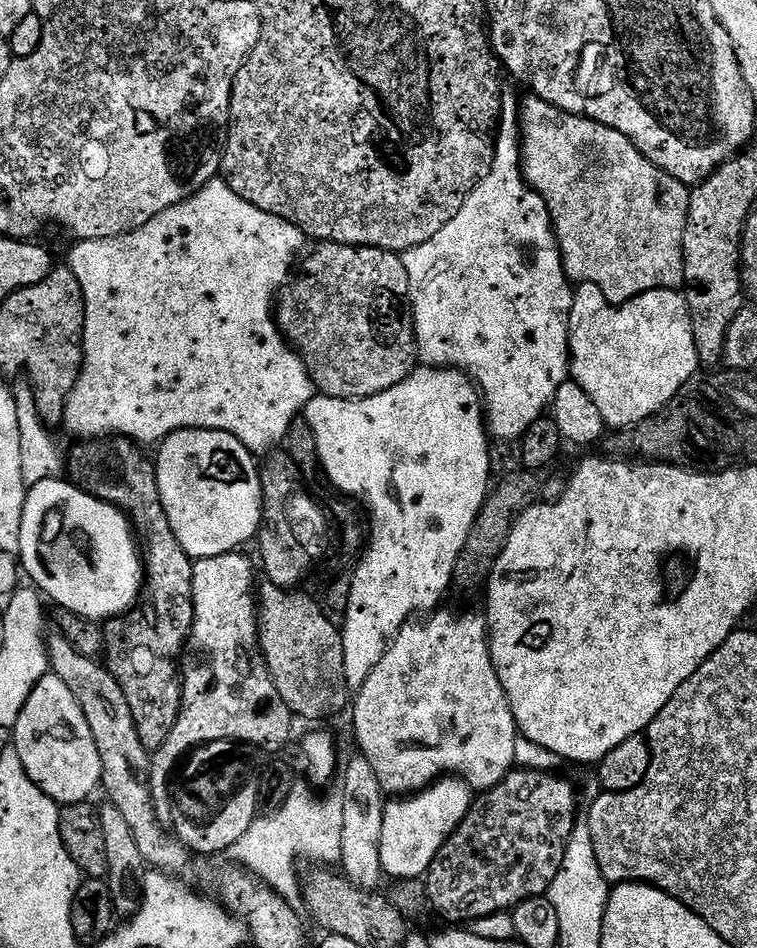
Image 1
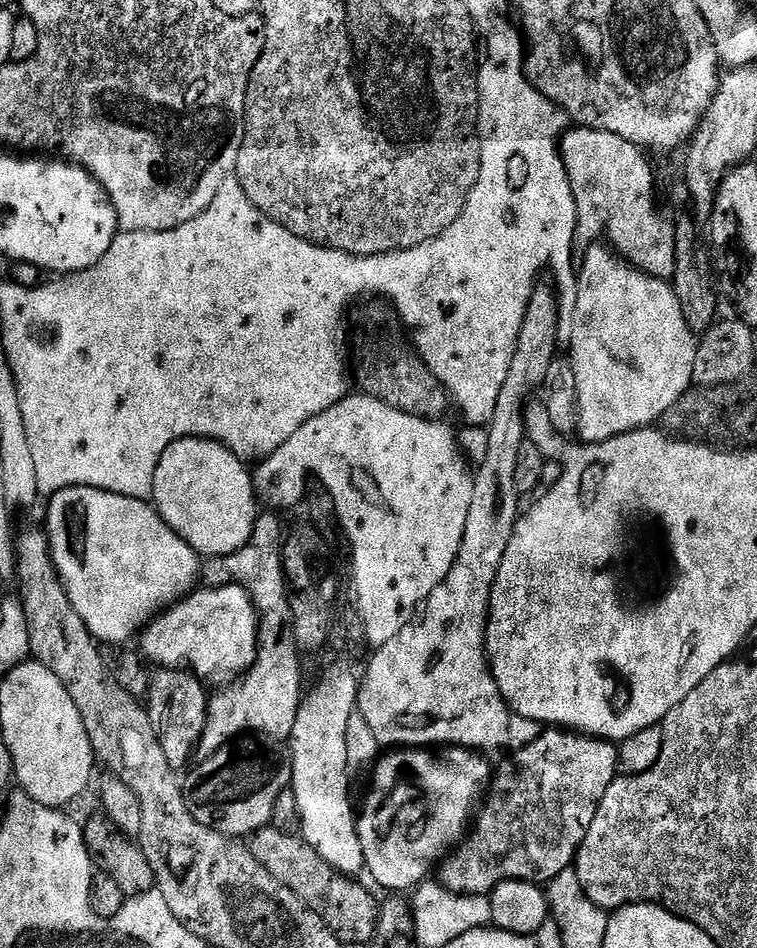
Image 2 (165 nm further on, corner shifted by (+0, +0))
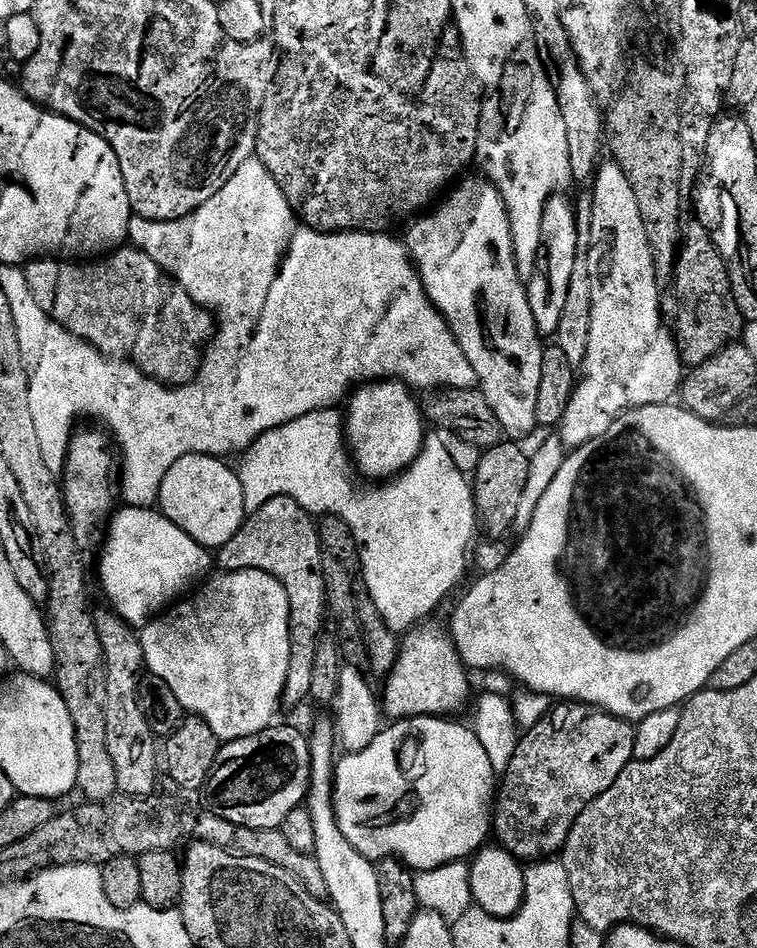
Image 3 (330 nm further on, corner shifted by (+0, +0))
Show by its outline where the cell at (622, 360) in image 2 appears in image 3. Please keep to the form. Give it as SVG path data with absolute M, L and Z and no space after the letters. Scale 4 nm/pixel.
M615 162L601 163L594 173L594 179L591 181L590 195L592 198L592 217L590 218L590 242L592 249L588 255L588 269L592 279L592 309L590 310L590 336L586 342L586 358L582 365L582 371L579 373L575 387L572 390L572 397L566 406L566 414L561 418L558 425L558 433L565 449L575 450L584 448L586 442L594 442L594 438L602 438L606 430L619 416L633 408L650 406L651 404L669 403L681 391L681 381L686 375L685 361L680 359L680 350L676 343L675 335L671 331L664 329L666 323L662 315L662 289L658 286L656 275L654 274L654 258L650 254L650 242L646 242L646 226L642 226L642 214L638 211L638 198L634 198L634 186L622 174L622 170Z

